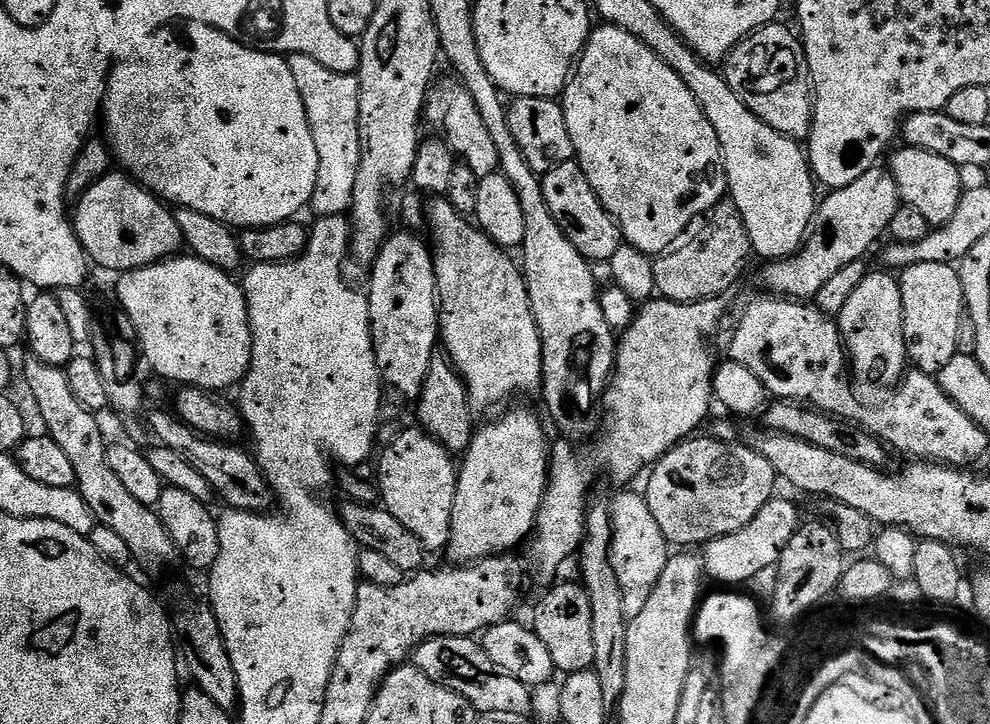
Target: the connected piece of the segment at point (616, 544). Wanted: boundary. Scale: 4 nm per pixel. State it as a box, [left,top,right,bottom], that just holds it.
[611,490,670,617]

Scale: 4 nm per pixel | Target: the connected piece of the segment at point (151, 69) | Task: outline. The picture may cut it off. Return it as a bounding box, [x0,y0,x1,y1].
[102,23,318,230]

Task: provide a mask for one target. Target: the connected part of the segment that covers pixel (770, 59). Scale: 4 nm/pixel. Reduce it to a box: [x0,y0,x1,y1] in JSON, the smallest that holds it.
[722,22,814,141]

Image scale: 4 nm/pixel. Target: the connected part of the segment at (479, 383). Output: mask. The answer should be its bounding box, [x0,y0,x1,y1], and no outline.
[426,198,544,409]

